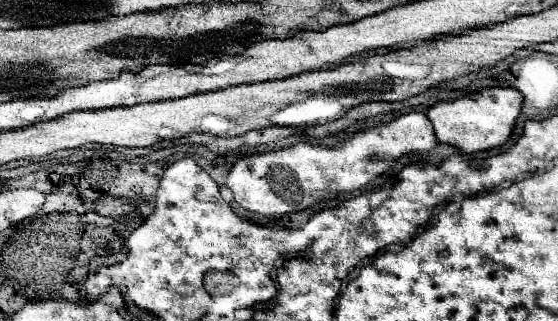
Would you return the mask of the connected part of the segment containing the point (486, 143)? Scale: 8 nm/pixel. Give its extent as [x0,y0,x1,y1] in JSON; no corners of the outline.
[427,88,523,154]

